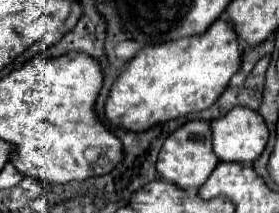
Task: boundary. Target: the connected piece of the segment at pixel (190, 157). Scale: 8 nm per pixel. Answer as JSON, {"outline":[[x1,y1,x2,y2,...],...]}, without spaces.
{"outline":[[191,120,187,124,183,124,181,128,177,128,163,144,159,158,157,158,157,172,163,180,173,182,175,186,179,186,181,190,197,190,201,184,205,184,205,180,209,178,209,174,215,170,217,162,215,154,211,154,211,132,207,128,209,122,205,120]]}

